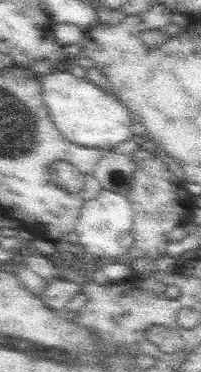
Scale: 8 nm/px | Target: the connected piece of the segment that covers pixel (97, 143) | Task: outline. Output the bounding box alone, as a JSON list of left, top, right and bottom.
[41,72,134,151]

